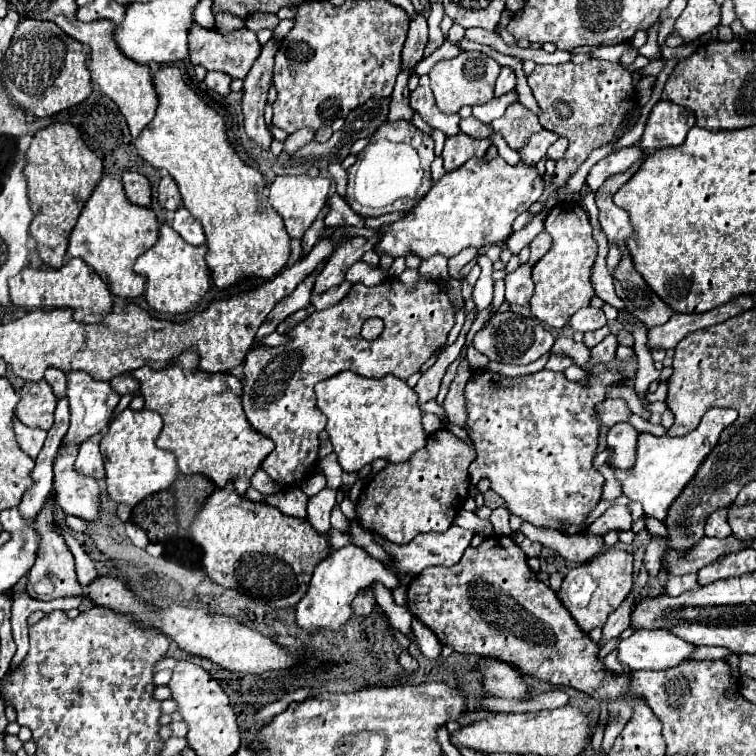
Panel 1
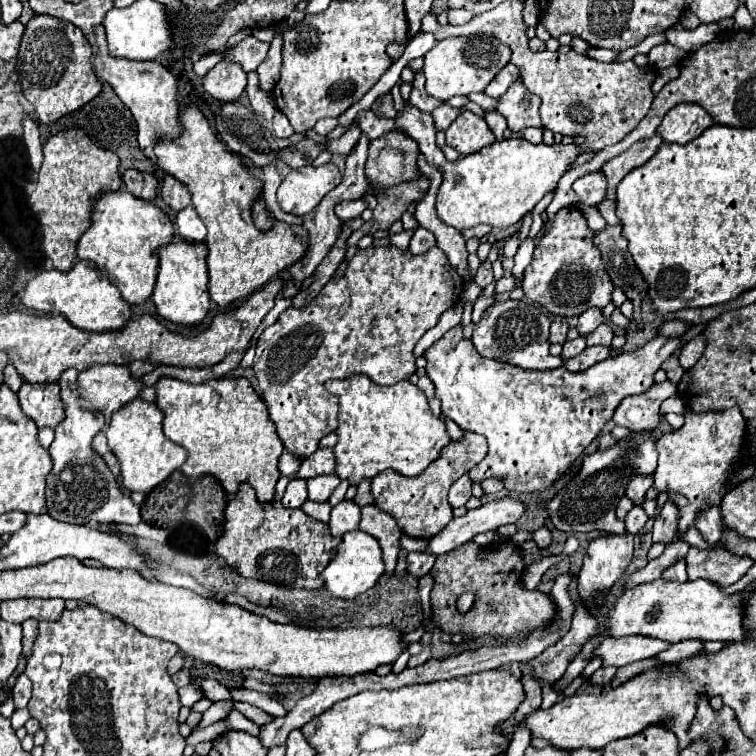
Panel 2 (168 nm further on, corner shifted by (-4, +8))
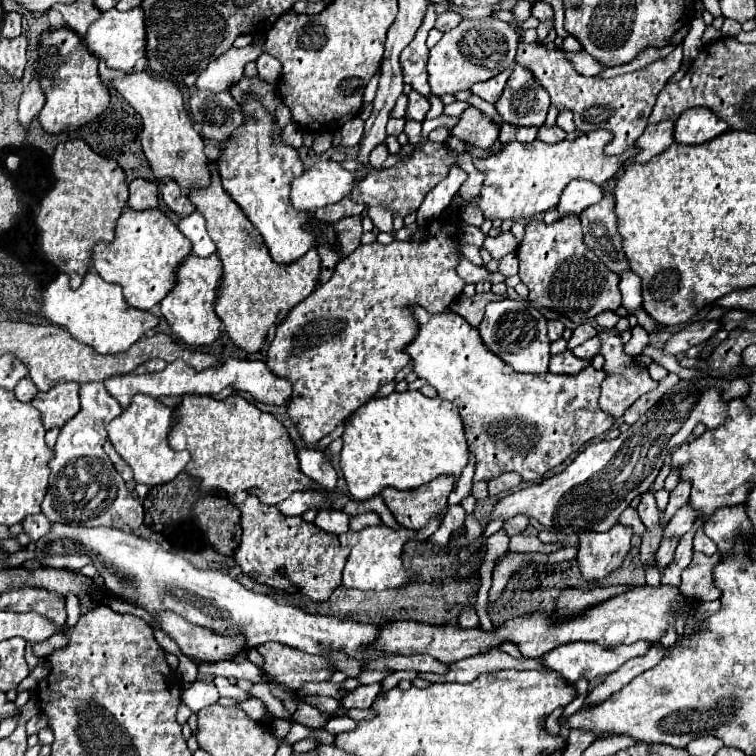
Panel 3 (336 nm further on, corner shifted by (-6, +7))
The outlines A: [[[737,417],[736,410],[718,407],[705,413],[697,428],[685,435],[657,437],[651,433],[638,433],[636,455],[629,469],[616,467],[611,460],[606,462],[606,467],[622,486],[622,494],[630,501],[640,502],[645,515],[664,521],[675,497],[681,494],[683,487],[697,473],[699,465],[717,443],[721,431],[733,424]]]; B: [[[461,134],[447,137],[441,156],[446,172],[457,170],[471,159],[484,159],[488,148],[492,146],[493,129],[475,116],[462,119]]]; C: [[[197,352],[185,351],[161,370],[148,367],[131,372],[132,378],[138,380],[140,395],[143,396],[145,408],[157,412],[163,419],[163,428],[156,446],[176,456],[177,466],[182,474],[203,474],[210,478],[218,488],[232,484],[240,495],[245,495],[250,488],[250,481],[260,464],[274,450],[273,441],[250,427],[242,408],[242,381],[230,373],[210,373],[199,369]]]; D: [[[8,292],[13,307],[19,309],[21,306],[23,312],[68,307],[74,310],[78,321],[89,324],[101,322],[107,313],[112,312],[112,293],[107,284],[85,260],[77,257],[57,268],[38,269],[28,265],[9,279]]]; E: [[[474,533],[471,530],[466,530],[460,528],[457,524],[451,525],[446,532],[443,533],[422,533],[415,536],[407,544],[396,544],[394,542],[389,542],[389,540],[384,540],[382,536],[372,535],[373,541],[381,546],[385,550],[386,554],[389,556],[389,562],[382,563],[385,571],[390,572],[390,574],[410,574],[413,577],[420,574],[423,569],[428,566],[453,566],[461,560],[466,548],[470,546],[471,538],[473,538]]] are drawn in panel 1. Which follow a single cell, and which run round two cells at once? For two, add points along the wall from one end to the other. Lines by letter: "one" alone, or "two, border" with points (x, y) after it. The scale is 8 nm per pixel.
A: one
B: two, border (462, 133), (464, 132), (470, 137), (485, 138), (490, 141)
C: one
D: one
E: one

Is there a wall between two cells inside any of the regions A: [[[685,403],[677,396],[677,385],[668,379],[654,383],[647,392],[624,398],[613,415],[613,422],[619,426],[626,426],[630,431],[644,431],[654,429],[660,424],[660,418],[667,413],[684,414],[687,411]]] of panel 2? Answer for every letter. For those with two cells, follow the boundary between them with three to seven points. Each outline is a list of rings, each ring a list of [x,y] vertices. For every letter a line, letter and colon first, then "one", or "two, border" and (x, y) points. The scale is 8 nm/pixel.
A: two, border (676, 395), (670, 395), (661, 403), (659, 407), (659, 414), (661, 416)

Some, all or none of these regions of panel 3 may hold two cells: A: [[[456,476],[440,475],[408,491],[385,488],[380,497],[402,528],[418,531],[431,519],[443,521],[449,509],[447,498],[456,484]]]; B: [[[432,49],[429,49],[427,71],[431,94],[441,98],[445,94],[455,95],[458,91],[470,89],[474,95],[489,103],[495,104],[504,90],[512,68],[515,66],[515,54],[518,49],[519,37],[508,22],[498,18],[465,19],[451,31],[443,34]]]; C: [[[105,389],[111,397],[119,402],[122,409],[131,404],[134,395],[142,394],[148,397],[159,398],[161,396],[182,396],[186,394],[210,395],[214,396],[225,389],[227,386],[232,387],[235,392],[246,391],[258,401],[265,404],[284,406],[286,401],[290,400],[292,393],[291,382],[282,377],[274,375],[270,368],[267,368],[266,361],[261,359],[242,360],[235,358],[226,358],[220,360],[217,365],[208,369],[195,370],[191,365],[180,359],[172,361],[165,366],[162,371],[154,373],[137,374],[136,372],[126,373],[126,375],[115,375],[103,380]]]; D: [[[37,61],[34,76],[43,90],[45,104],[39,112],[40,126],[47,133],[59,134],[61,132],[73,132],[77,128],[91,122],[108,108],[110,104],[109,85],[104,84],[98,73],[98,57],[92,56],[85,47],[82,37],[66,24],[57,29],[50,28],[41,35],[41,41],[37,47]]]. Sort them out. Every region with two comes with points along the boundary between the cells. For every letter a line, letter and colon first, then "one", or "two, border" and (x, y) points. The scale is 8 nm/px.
A: one
B: two, border (511, 70), (502, 70), (491, 78), (475, 82), (469, 88)
C: one
D: one

